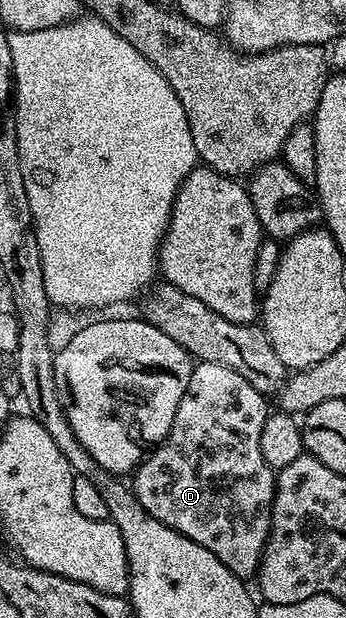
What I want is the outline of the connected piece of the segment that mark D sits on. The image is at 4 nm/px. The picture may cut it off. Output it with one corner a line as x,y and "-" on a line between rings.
195,362
169,433
149,452
148,458
138,464
132,475
134,496
149,515
196,541
196,545
204,545
204,549
211,551
243,581
253,580
258,574
270,536
270,510
274,508
276,471
264,461
264,453
260,451
260,433
264,433
268,414
266,403
267,396
252,389
240,373
225,365

